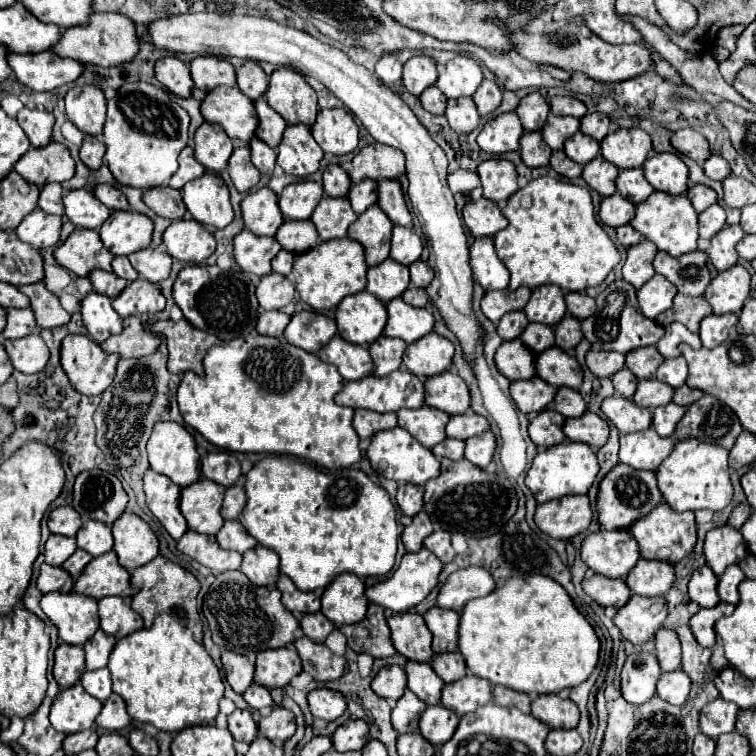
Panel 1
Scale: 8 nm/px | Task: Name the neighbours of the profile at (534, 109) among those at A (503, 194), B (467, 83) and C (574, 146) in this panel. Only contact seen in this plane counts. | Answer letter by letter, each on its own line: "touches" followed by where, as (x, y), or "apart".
A: apart
B: apart
C: apart

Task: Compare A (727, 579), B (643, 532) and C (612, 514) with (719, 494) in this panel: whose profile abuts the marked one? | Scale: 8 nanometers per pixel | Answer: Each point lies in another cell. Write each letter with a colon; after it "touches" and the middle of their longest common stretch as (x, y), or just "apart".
A: apart
B: touches (675, 510)
C: touches (657, 486)

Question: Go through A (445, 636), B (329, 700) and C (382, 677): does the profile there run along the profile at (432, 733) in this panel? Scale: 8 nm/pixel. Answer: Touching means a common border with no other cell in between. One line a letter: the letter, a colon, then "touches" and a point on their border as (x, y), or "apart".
A: apart
B: apart
C: apart

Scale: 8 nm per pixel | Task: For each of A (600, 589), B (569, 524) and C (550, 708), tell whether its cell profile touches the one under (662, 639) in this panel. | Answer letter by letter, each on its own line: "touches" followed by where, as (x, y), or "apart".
A: apart
B: apart
C: apart

